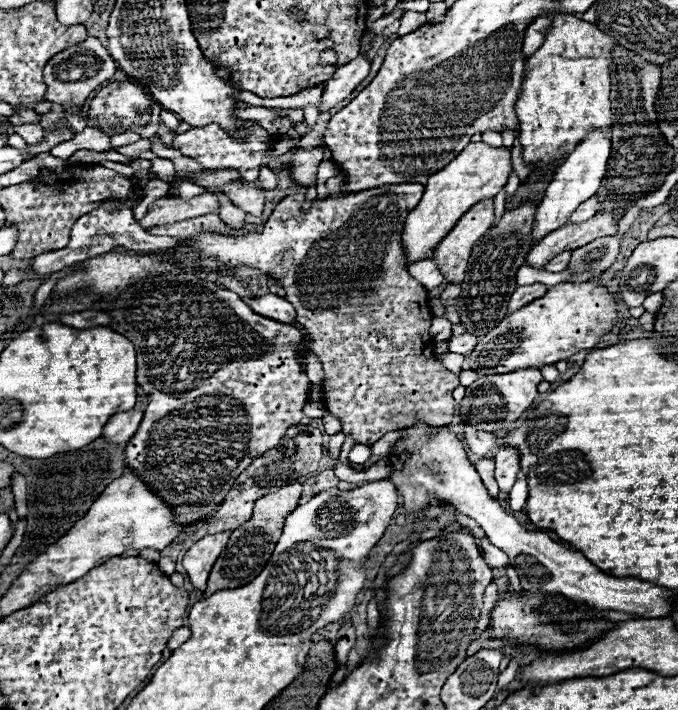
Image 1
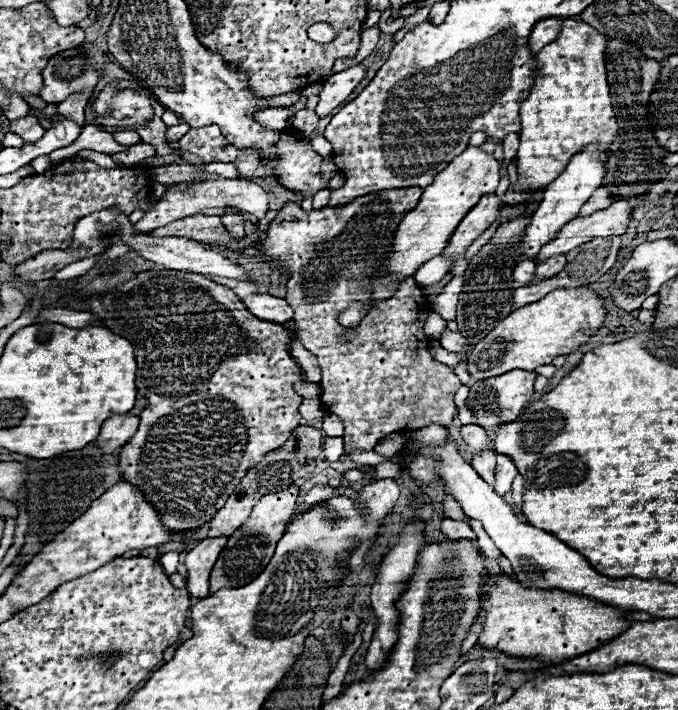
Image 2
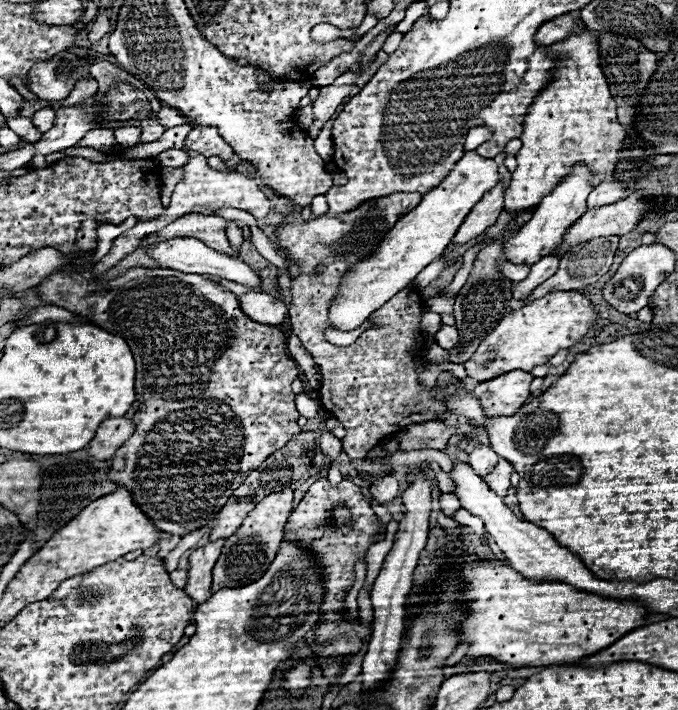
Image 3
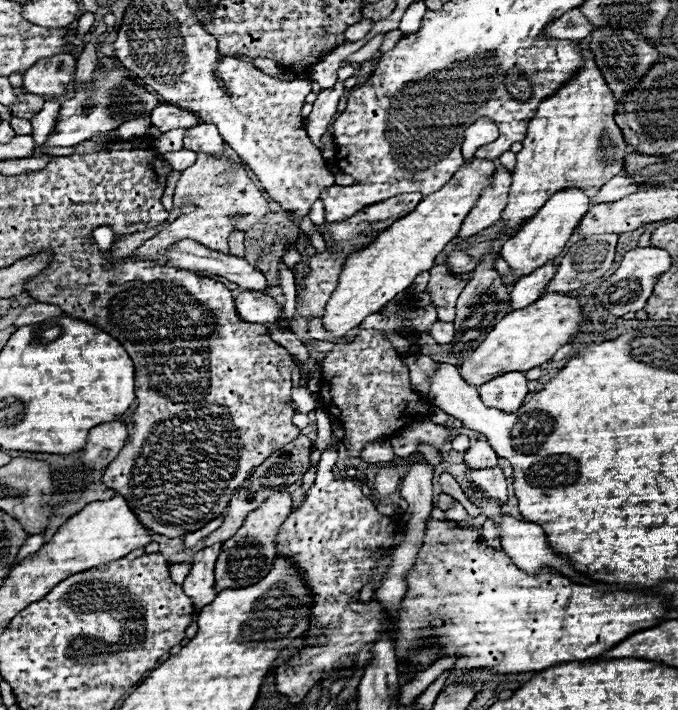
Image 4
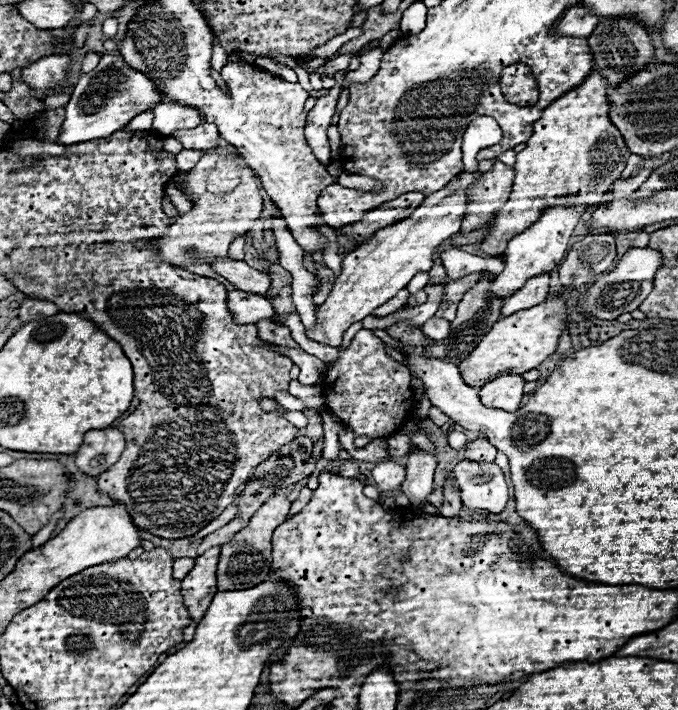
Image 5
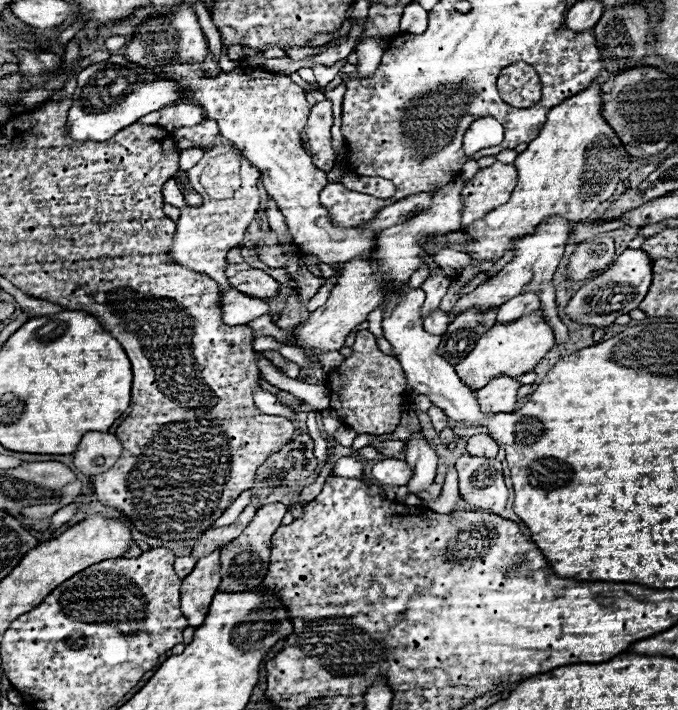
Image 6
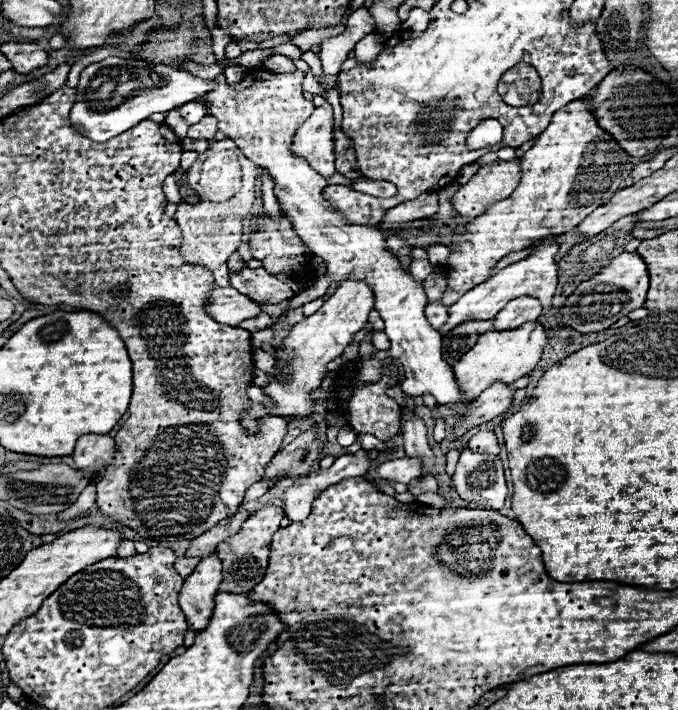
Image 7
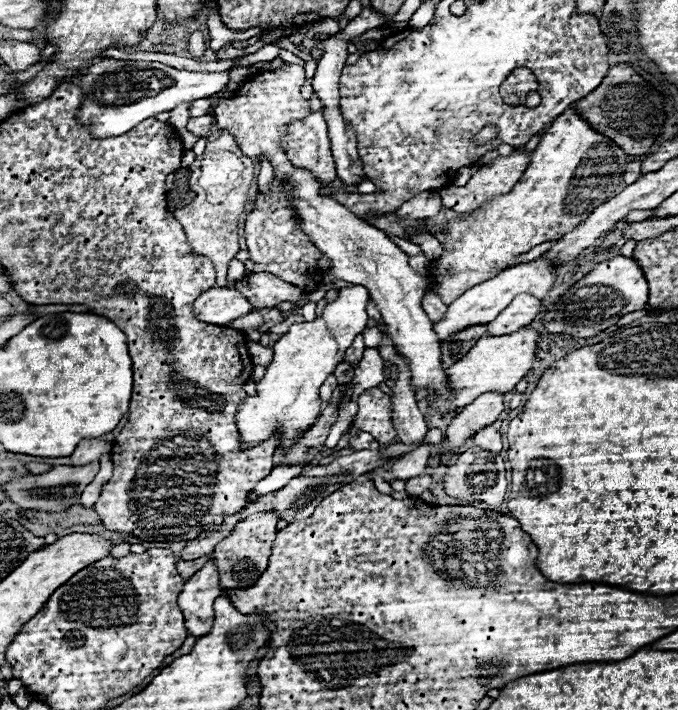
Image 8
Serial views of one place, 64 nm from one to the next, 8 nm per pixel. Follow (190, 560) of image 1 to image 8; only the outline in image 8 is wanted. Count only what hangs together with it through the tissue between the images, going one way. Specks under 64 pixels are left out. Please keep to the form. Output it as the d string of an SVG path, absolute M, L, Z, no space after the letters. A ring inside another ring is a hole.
M210 560L184 584L184 590L178 596L178 606L182 608L186 630L194 638L206 636L212 630L214 600L222 596L218 580L218 572Z

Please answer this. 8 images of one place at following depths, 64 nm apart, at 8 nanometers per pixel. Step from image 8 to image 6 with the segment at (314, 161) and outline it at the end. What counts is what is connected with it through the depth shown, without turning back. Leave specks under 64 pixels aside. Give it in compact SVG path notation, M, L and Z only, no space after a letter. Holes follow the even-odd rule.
M324 100L312 108L310 118L300 132L302 148L314 158L312 160L314 166L320 168L322 172L330 172L334 166L330 128L332 128L332 102Z

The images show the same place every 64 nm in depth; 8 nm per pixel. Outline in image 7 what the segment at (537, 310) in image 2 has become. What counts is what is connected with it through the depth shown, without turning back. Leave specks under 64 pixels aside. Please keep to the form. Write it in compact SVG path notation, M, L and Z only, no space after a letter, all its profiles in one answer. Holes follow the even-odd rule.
M526 322L524 326L516 330L506 330L506 332L486 332L480 336L480 340L474 344L470 352L466 352L454 366L454 378L462 390L462 396L466 402L472 402L478 398L480 392L484 392L488 386L496 382L506 382L512 384L518 378L530 374L548 342L546 330L538 322Z

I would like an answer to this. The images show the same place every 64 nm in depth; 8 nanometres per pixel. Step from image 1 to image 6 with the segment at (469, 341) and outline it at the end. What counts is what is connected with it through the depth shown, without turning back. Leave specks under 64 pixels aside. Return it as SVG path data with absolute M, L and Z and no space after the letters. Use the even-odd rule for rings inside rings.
M440 308L430 312L426 318L424 318L424 328L430 332L430 334L436 334L436 336L442 336L448 328L448 314L442 312Z

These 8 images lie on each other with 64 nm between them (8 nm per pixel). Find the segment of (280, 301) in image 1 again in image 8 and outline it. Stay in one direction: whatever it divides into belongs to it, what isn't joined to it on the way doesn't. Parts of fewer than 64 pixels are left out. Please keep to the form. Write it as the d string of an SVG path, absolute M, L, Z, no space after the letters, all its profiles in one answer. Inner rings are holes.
M212 288L194 302L194 314L200 322L228 324L234 318L252 312L250 302L234 288Z

